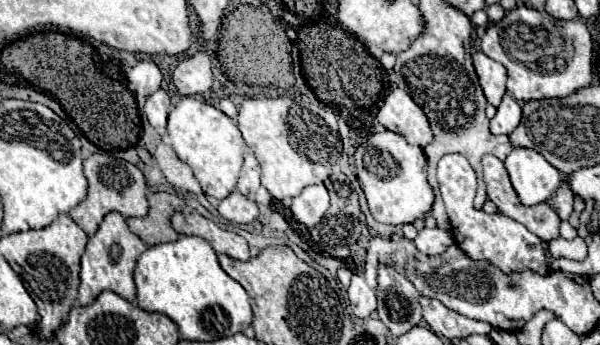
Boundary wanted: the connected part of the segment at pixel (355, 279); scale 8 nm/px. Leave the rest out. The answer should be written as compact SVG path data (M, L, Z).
M358 274L352 276L350 288L348 288L348 298L350 298L352 314L358 318L368 318L376 310L376 294L366 284L366 280Z

